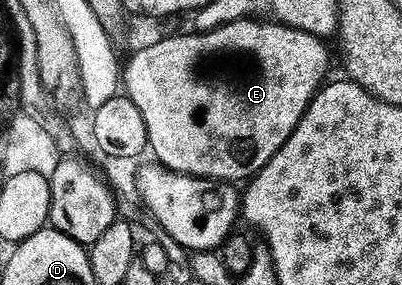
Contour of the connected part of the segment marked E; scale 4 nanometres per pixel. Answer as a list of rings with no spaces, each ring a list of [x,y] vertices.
[[[244,18],[234,20],[228,24],[215,24],[208,32],[187,32],[184,36],[167,36],[164,40],[155,40],[152,44],[147,44],[144,48],[139,48],[131,57],[127,64],[121,68],[121,88],[126,95],[131,97],[131,101],[141,110],[141,118],[145,118],[145,130],[147,131],[147,143],[149,152],[152,152],[154,159],[162,164],[164,168],[171,168],[175,172],[184,172],[186,176],[201,176],[205,180],[212,182],[240,182],[246,181],[262,170],[277,154],[277,150],[293,134],[297,122],[305,114],[305,110],[311,105],[311,100],[319,91],[321,85],[328,79],[327,67],[331,64],[331,56],[327,53],[324,37],[314,36],[311,32],[306,32],[300,28],[290,28],[288,24],[278,22],[267,22],[262,24],[259,18]]]

